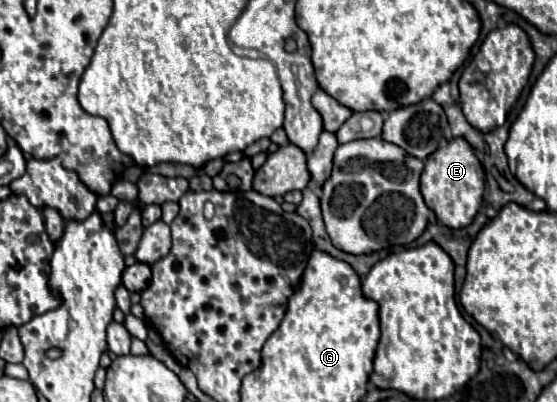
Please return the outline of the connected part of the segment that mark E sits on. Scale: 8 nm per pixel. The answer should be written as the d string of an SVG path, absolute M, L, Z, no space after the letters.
M455 137L445 147L437 149L429 159L425 161L425 169L421 173L421 195L429 209L433 209L439 223L445 223L445 227L461 229L473 223L485 193L485 173L475 157L471 145Z

